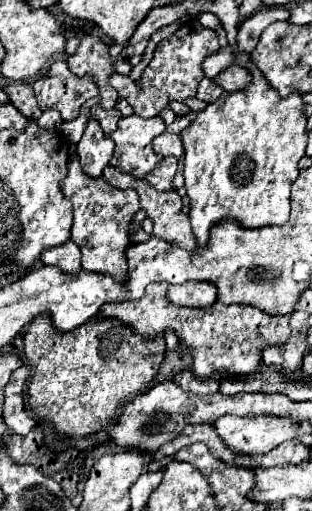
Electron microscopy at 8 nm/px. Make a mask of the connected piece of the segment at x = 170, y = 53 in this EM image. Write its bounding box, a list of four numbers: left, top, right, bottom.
[108,19,220,117]

